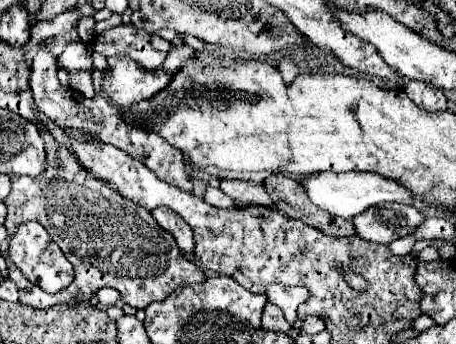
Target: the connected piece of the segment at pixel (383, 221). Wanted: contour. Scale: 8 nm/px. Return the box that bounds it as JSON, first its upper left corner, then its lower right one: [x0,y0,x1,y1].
[352,203,424,245]

